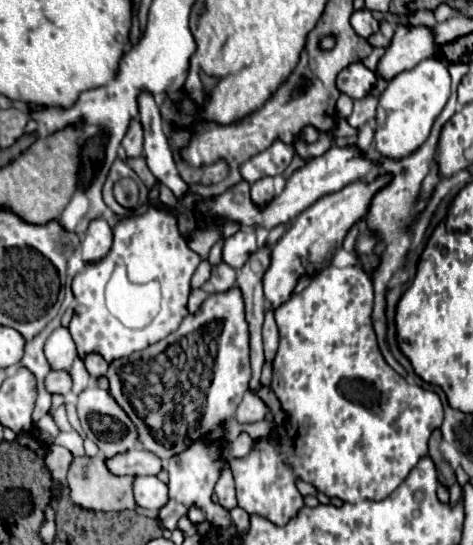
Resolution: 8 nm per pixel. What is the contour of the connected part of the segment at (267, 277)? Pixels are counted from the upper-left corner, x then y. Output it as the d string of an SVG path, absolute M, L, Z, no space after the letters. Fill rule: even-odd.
M378 176L370 184L352 182L338 192L322 196L312 206L308 206L302 214L296 216L292 228L272 248L272 264L264 274L264 296L270 300L272 308L278 308L290 298L290 292L296 286L296 280L300 274L308 272L308 268L310 268L310 274L316 274L318 270L324 268L330 252L336 252L338 248L342 248L342 240L350 230L350 226L366 216L372 196L384 184L388 184L388 180L390 176Z

